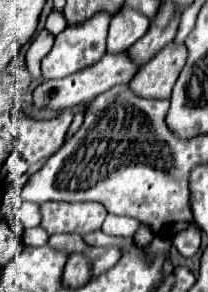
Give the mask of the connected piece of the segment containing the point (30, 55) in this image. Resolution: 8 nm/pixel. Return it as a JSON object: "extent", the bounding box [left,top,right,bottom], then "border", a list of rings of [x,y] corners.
{"extent":[26,29,54,79],"border":[[[46,29],[40,31],[36,35],[36,39],[32,41],[32,45],[30,45],[28,53],[26,53],[26,67],[28,67],[32,77],[36,77],[36,79],[40,77],[40,63],[50,53],[52,45],[54,45],[54,37]]]}

